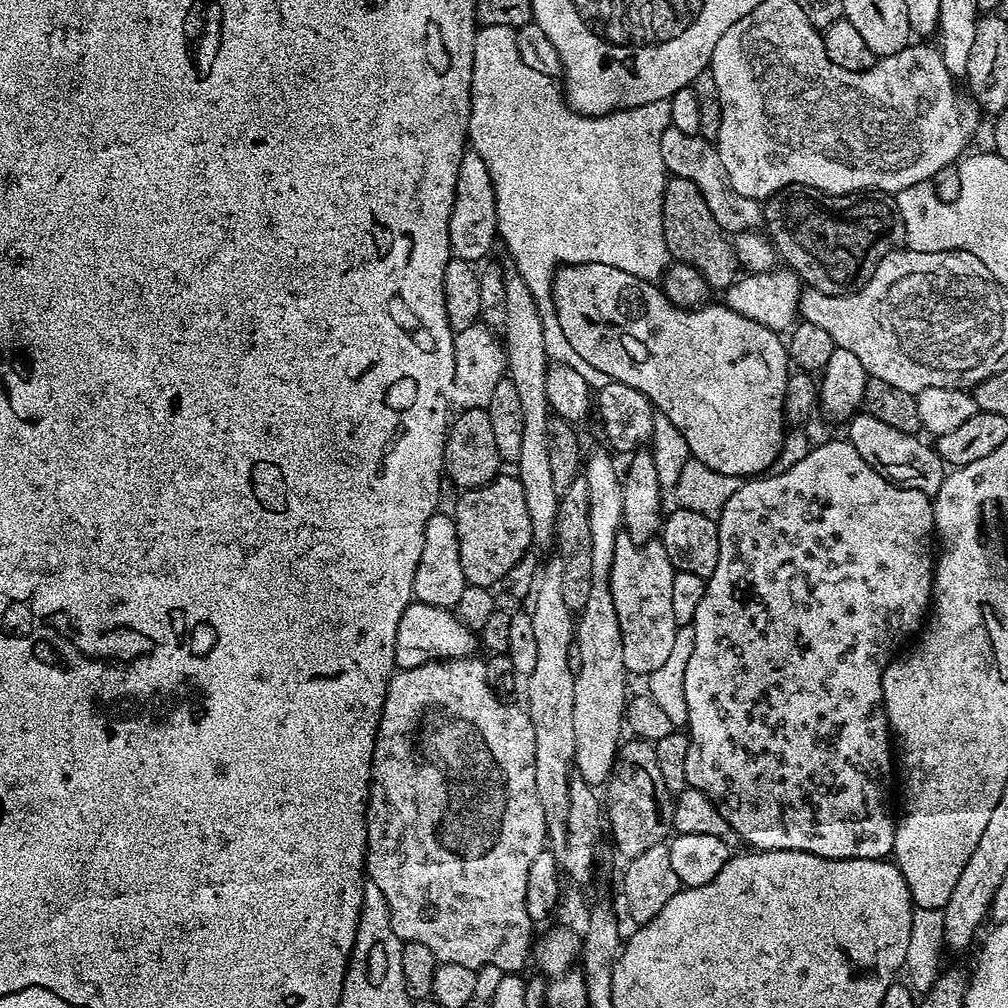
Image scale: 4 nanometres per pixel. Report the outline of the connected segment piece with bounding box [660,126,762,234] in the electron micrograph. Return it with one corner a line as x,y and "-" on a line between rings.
669,126
662,134
660,150
665,173
678,178
686,178
690,182
694,182
694,186
698,186
714,222
721,230
728,234
739,234
741,232
756,232
761,227
761,205
757,201
738,194
730,186
728,175
722,166
722,158
718,154
715,143
705,140
699,134
695,136
682,134
682,130

